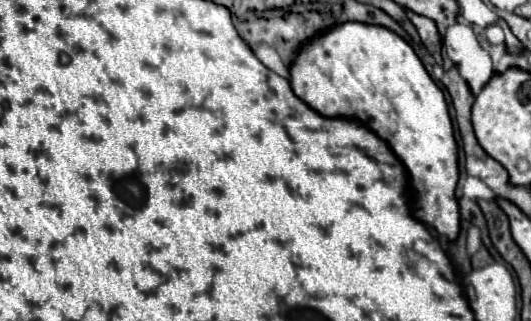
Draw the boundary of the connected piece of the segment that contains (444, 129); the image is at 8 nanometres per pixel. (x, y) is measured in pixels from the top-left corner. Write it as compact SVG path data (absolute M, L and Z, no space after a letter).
M341 23L341 27L333 27L333 31L325 31L321 39L313 39L309 47L301 47L297 59L293 59L293 67L289 67L289 81L293 85L295 79L295 95L313 107L317 113L325 117L353 117L365 123L371 131L375 131L387 145L397 153L397 157L405 163L411 185L415 189L415 217L429 227L433 227L439 235L445 235L449 241L459 235L459 205L455 199L455 185L459 179L457 171L457 143L453 137L453 125L447 111L445 97L435 81L429 77L421 59L413 51L413 47L381 25L369 23Z

